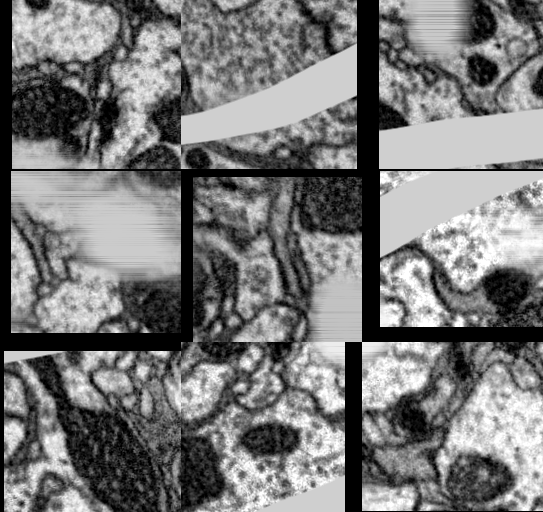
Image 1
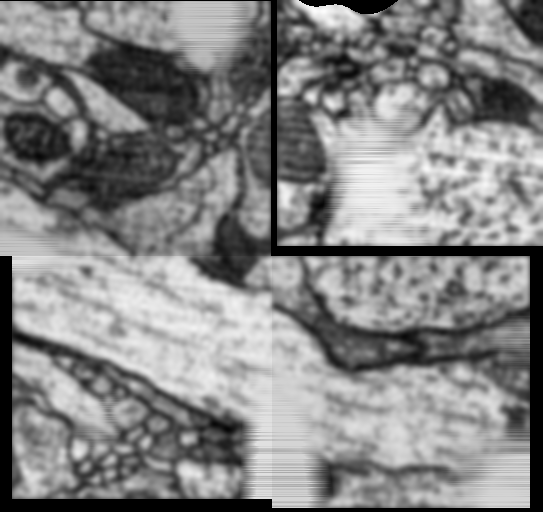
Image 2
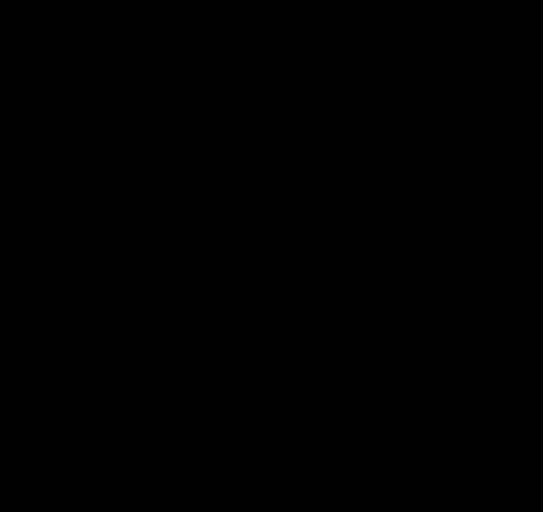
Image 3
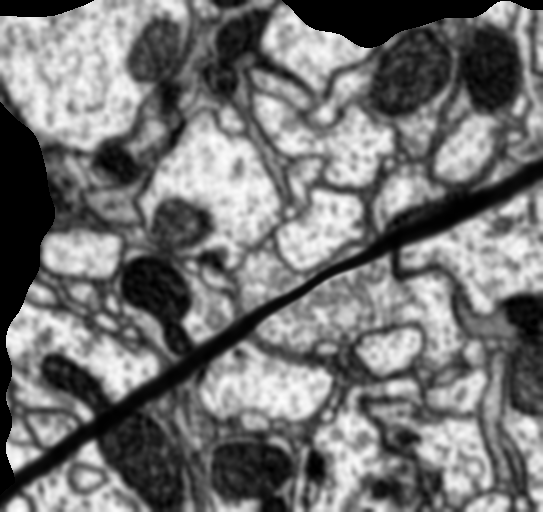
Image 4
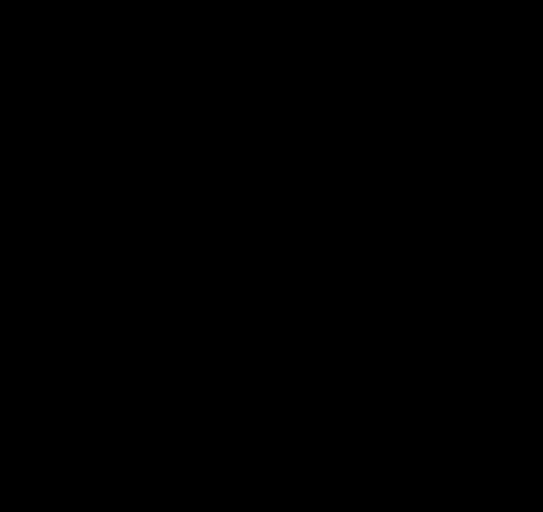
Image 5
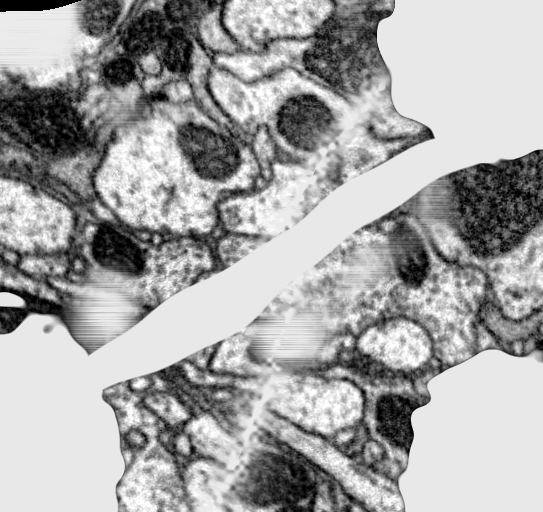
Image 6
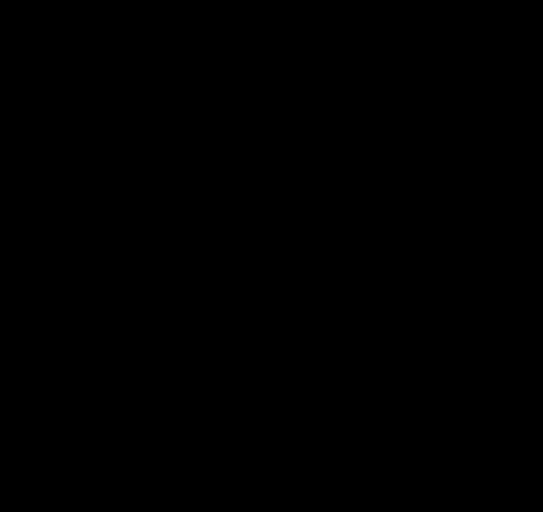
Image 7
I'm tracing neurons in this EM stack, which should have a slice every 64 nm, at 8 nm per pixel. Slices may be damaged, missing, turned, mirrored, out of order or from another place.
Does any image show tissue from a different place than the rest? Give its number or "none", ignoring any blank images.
2

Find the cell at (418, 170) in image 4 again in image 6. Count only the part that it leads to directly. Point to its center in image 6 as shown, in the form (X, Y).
(364, 153)

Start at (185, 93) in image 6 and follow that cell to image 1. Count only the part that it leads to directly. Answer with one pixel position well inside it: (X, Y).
(525, 376)

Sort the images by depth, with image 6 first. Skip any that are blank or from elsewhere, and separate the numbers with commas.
6, 4, 1

